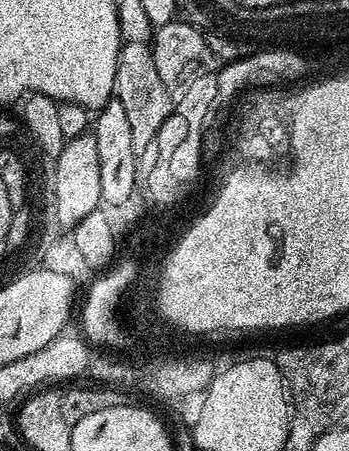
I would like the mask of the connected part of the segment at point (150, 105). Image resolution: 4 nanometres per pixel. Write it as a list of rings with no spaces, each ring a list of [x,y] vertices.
[[[128,42],[118,54],[115,99],[122,103],[131,127],[132,146],[142,154],[155,143],[164,120],[174,111],[174,96],[170,94],[156,69],[153,49],[144,42]]]

